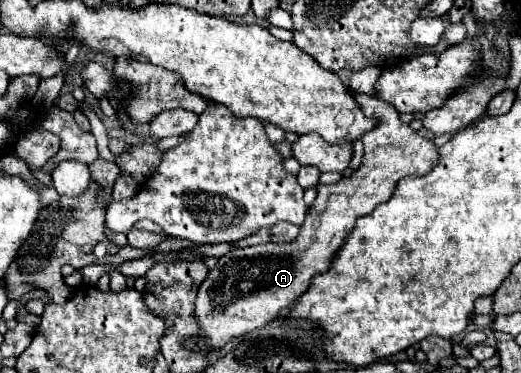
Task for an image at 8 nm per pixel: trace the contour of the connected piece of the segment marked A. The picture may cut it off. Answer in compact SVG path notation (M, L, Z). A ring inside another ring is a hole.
M356 93L356 101L366 115L378 115L380 119L378 127L362 137L362 165L350 177L342 177L334 185L316 187L318 195L308 207L306 221L294 241L228 251L218 259L216 267L198 287L194 313L202 329L198 337L204 339L208 351L222 349L228 341L240 339L274 321L282 309L290 307L308 289L314 275L324 273L330 267L332 255L342 247L358 217L370 215L378 203L386 203L402 177L412 173L426 175L434 165L438 165L438 147L410 125L402 123L394 105L360 93Z

